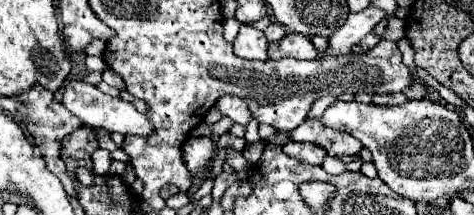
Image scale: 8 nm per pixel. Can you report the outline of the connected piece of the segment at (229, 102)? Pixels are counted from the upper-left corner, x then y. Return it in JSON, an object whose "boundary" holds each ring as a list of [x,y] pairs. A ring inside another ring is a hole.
{"boundary":[[[221,95],[217,101],[215,101],[215,109],[227,117],[231,117],[235,123],[241,123],[241,125],[247,125],[249,119],[251,119],[251,113],[247,109],[247,103],[241,101],[239,97],[235,95]]]}

